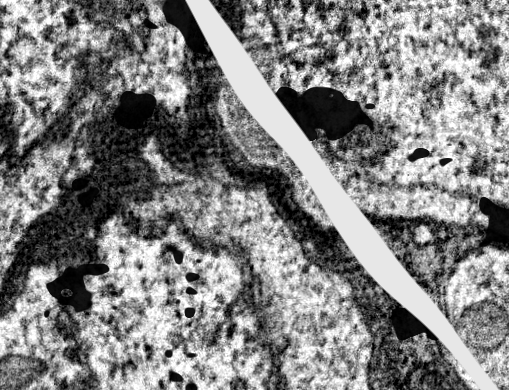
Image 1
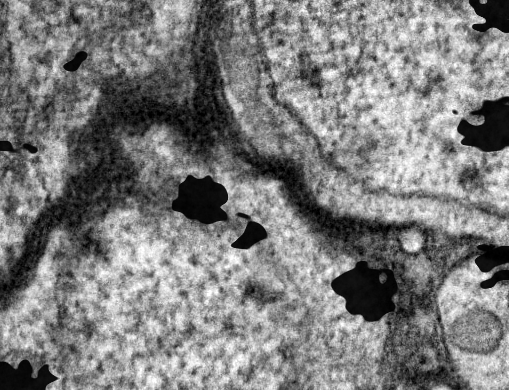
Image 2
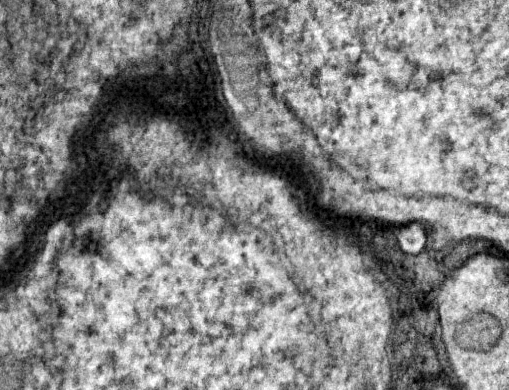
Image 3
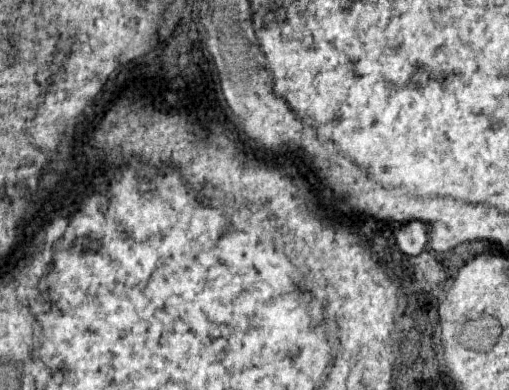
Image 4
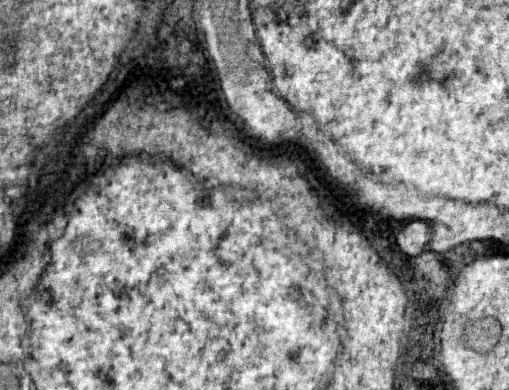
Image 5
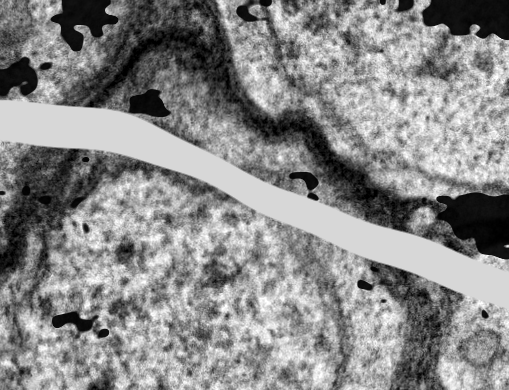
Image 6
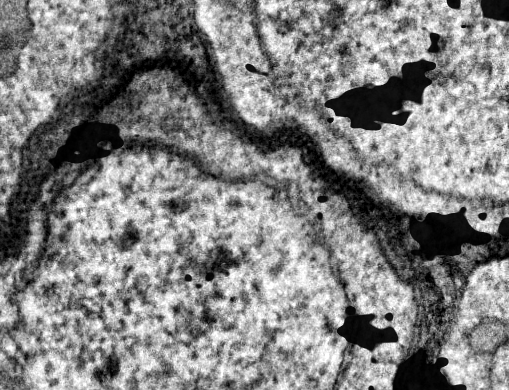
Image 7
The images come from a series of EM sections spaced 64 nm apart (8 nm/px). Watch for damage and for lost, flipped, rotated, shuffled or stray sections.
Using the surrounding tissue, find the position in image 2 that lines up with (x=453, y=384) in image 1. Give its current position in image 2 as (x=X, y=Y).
(x=458, y=380)

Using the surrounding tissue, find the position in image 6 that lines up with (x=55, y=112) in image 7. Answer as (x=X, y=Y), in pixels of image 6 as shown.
(x=60, y=96)

